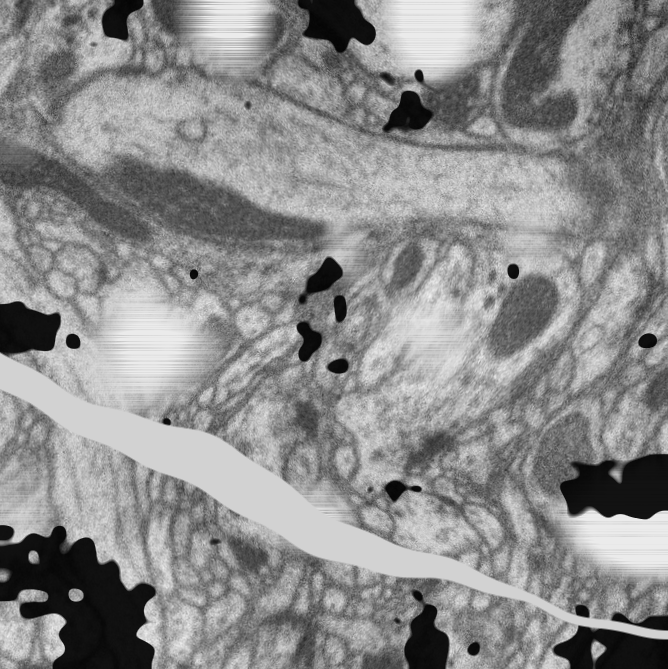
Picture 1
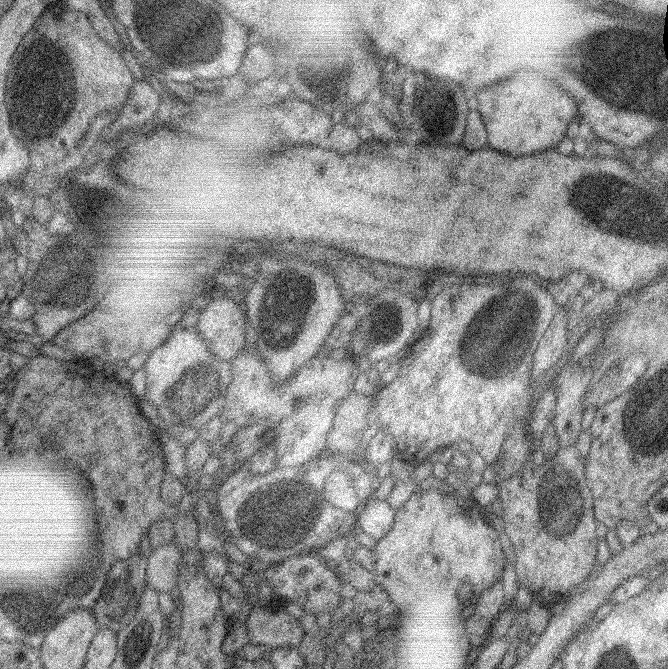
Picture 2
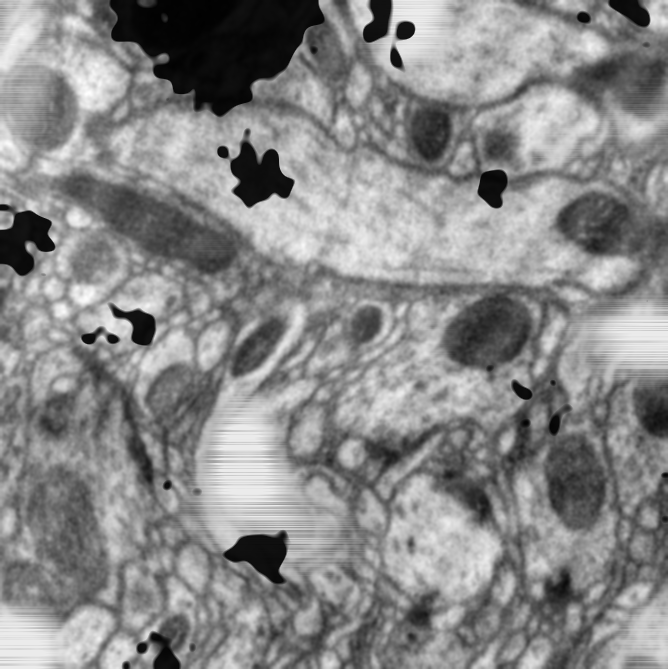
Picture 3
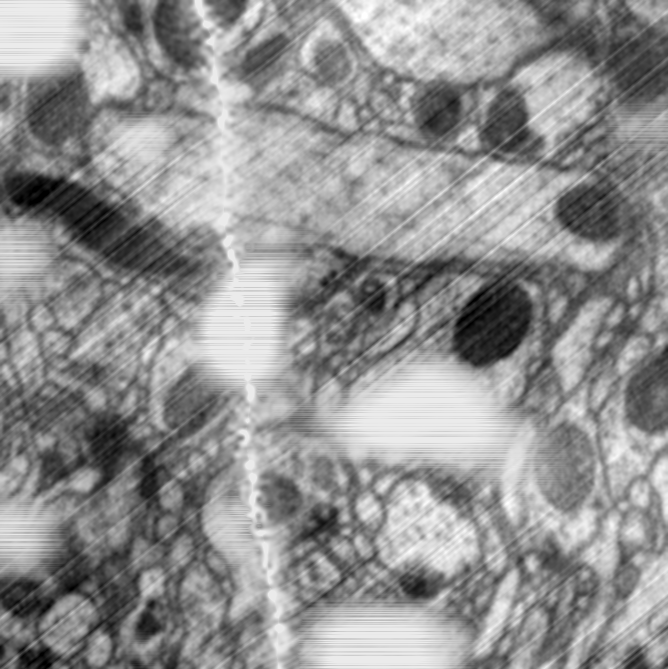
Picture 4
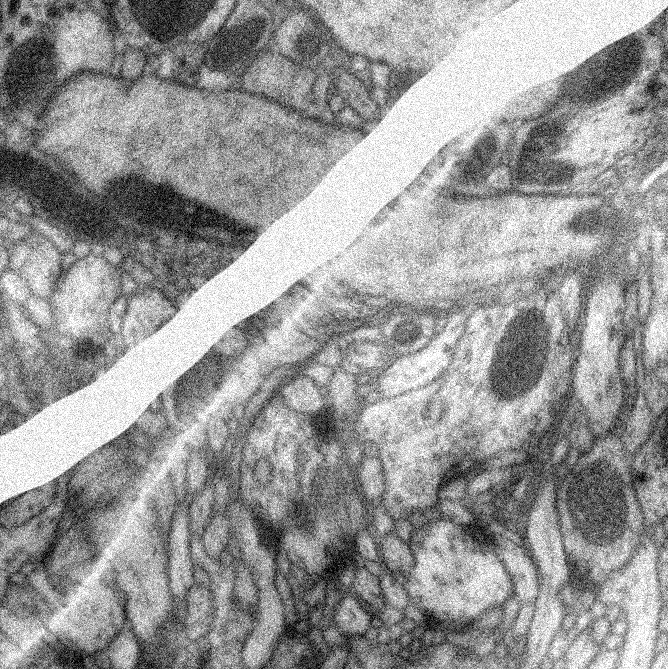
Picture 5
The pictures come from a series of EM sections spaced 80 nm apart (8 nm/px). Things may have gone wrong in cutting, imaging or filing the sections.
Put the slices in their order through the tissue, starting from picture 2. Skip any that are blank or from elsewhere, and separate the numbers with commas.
2, 3, 4, 5, 1

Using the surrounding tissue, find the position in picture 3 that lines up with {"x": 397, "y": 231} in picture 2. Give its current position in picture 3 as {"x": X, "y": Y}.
{"x": 379, "y": 250}

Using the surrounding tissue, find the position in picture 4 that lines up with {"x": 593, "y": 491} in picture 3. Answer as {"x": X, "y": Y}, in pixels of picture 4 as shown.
{"x": 580, "y": 483}

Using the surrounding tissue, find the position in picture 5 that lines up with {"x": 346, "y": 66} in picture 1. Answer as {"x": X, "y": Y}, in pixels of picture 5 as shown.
{"x": 324, "y": 49}

